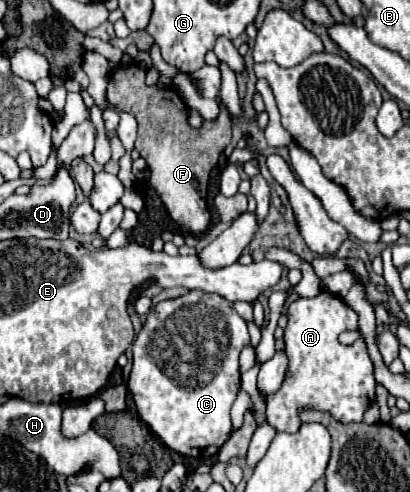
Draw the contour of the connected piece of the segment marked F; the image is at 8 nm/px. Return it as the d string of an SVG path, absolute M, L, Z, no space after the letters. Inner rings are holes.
M131 64L127 70L117 68L107 86L107 98L119 110L133 114L139 122L139 134L135 142L135 150L145 158L149 168L149 184L159 194L163 206L169 216L191 234L203 234L211 226L211 214L207 208L207 182L211 170L217 166L221 152L231 142L231 120L221 110L219 118L209 122L205 120L199 130L193 130L187 124L187 106L181 100L179 92L169 88L145 86L145 70L139 70ZM145 130L151 130L145 134Z

